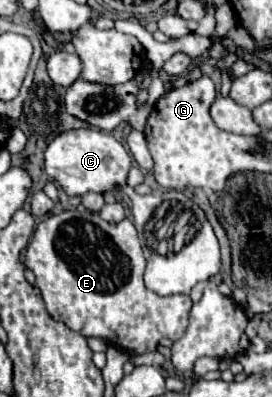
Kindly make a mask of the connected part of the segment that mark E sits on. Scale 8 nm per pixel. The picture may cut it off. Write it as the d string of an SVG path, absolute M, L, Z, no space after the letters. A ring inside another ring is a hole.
M65 210L61 214L51 214L37 224L35 234L25 252L25 266L35 274L35 284L39 286L47 312L57 320L67 324L71 330L83 336L97 336L117 344L125 352L153 352L161 338L177 340L185 334L187 316L191 310L191 298L185 294L177 296L157 296L143 286L145 258L137 238L137 230L129 218L111 224L99 214L89 210Z

